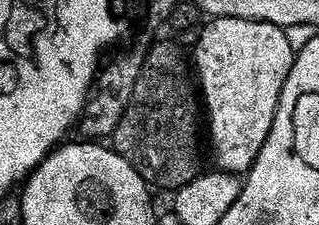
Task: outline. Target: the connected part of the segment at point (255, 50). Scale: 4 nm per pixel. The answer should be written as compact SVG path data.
M215 19L208 22L202 31L203 36L195 47L195 55L193 51L193 67L197 72L197 87L201 92L206 118L207 115L211 118L211 147L215 150L216 161L219 162L216 163L218 170L243 177L257 161L273 129L273 121L279 112L281 93L295 64L297 52L289 45L289 37L284 28L261 21Z

